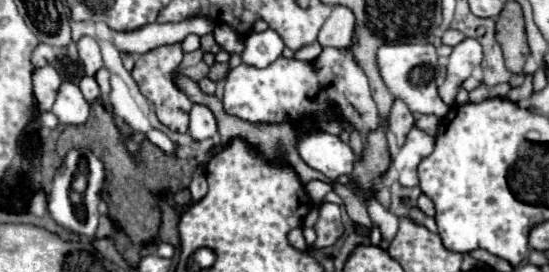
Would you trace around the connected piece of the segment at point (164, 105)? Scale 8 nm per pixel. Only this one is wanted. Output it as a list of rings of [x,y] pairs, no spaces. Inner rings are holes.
[[[169,44],[169,46],[163,46],[163,48],[155,48],[147,54],[143,54],[137,62],[135,62],[135,68],[131,72],[133,80],[137,82],[141,94],[153,102],[155,110],[157,110],[157,118],[169,128],[169,130],[175,130],[175,132],[187,132],[187,126],[189,126],[189,110],[193,106],[193,102],[173,84],[171,80],[171,74],[177,70],[177,66],[181,64],[183,60],[183,50],[181,50],[181,44]]]

